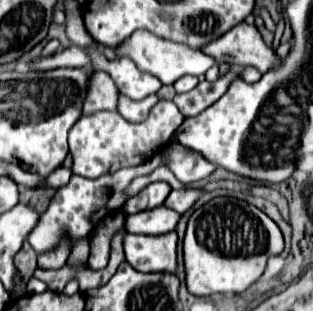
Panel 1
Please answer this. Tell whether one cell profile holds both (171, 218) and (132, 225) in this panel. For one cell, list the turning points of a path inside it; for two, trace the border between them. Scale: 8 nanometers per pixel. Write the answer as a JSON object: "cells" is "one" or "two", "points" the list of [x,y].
{"cells":"one","points":[[165,226]]}

